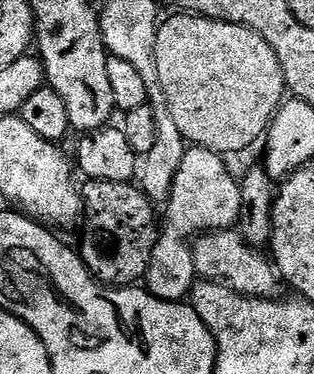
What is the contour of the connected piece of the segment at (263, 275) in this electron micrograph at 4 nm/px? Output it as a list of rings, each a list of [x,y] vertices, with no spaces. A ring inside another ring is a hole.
[[[231,228],[229,230],[211,230],[209,232],[199,233],[197,237],[193,239],[192,249],[194,251],[194,272],[199,279],[208,282],[220,282],[222,283],[222,285],[227,286],[229,290],[235,290],[237,294],[242,294],[246,298],[274,298],[275,295],[277,295],[276,292],[278,290],[278,282],[280,286],[280,278],[276,273],[275,267],[272,265],[271,259],[267,257],[267,255],[263,253],[263,251],[252,249],[251,246],[249,246],[249,244],[245,242],[245,240],[243,240],[240,235],[238,235],[237,229]]]

